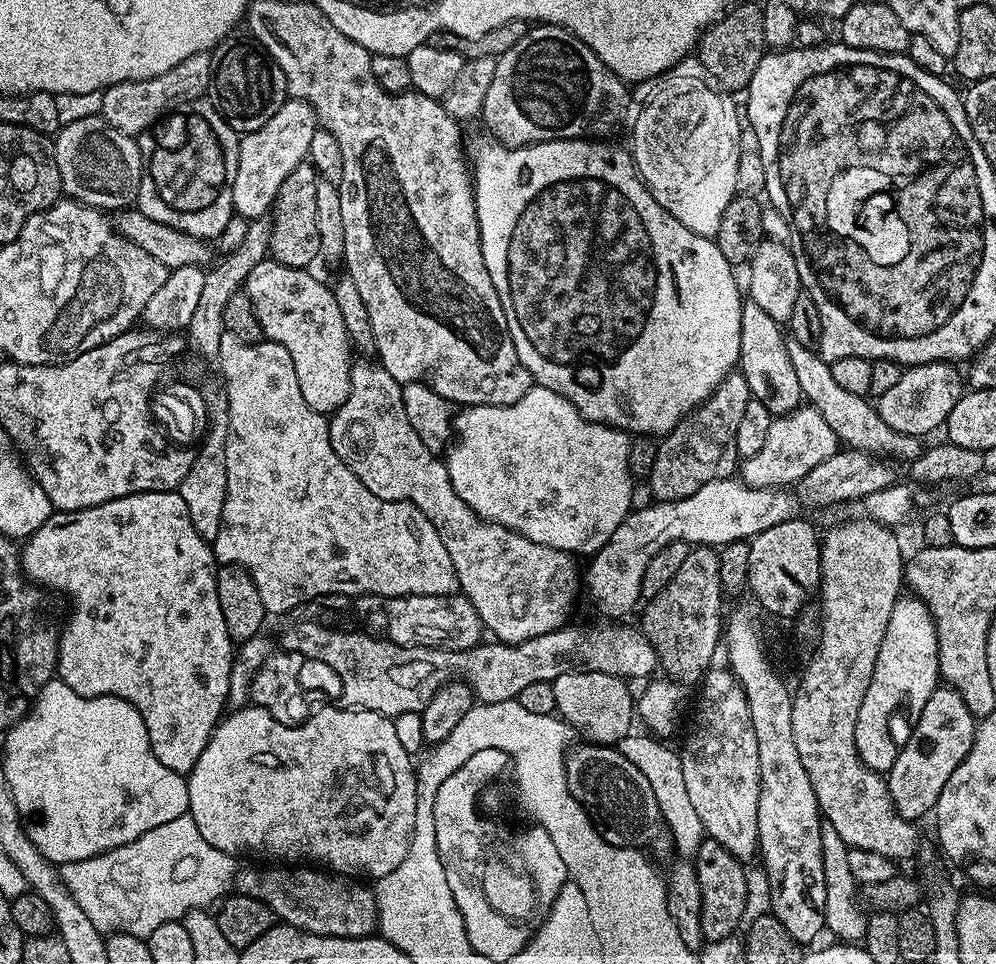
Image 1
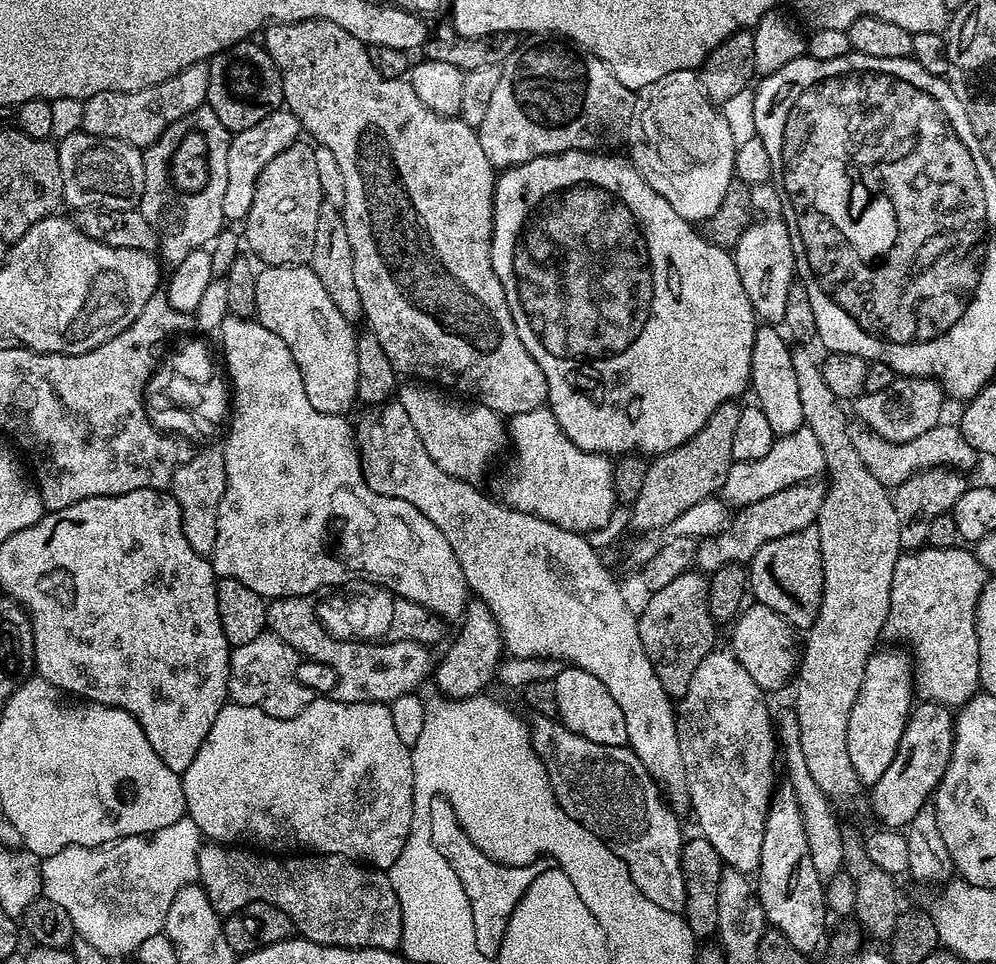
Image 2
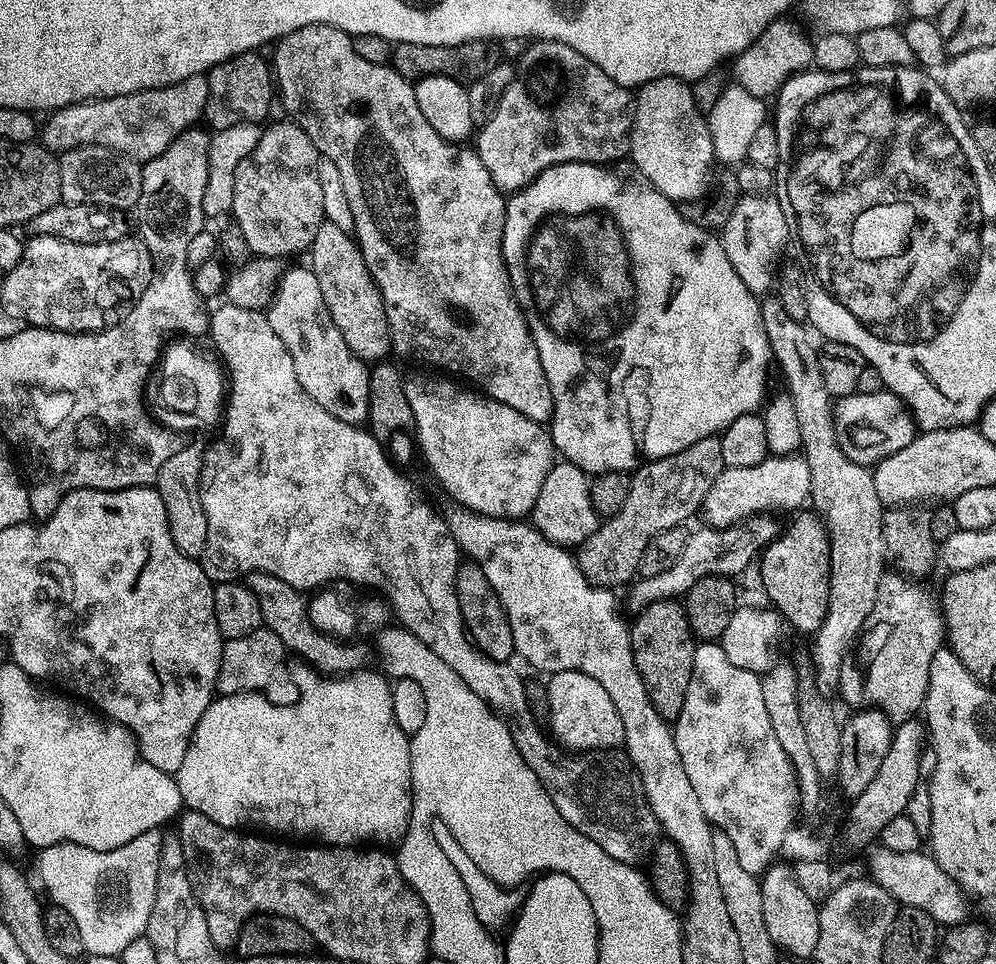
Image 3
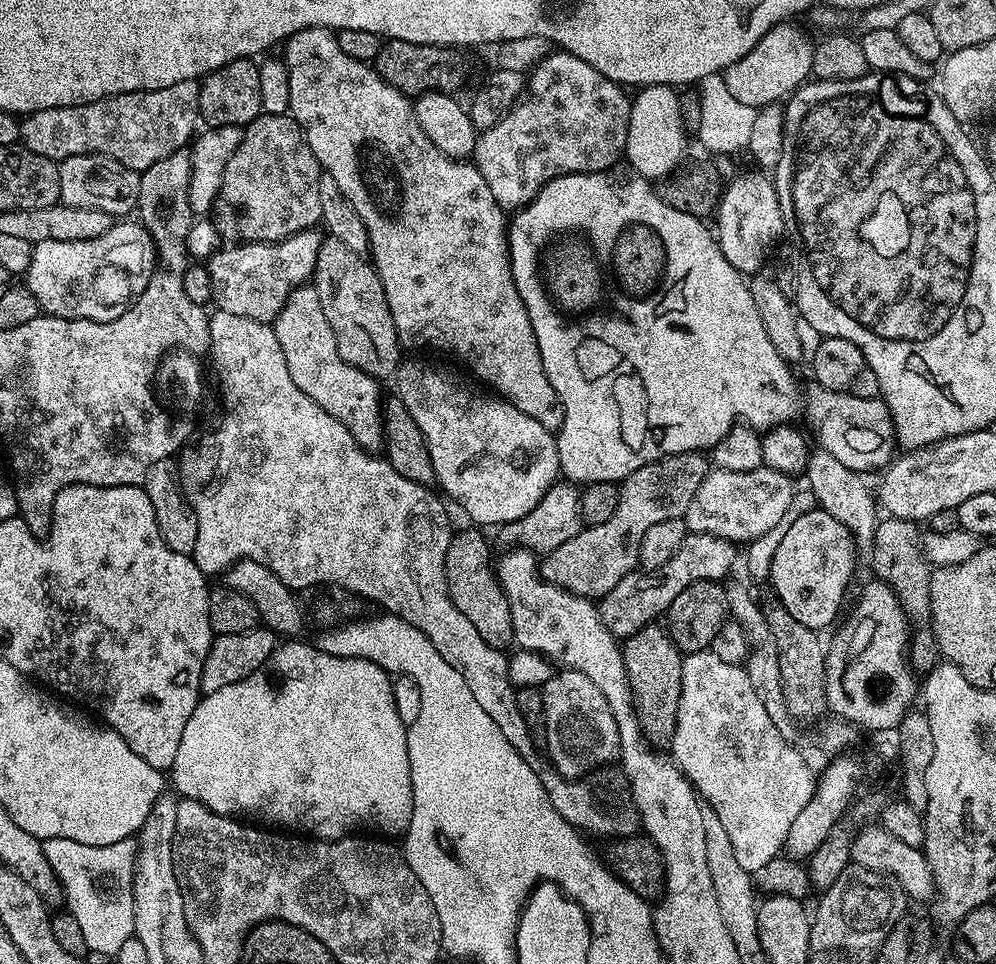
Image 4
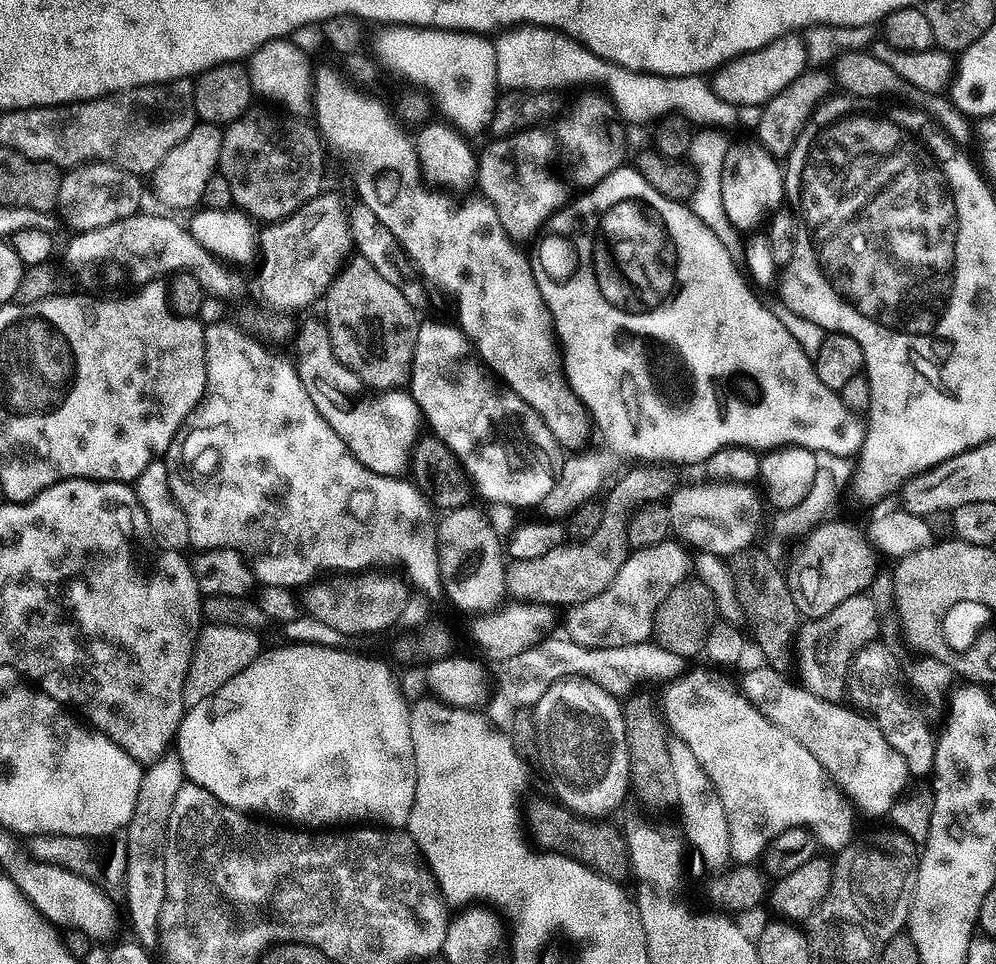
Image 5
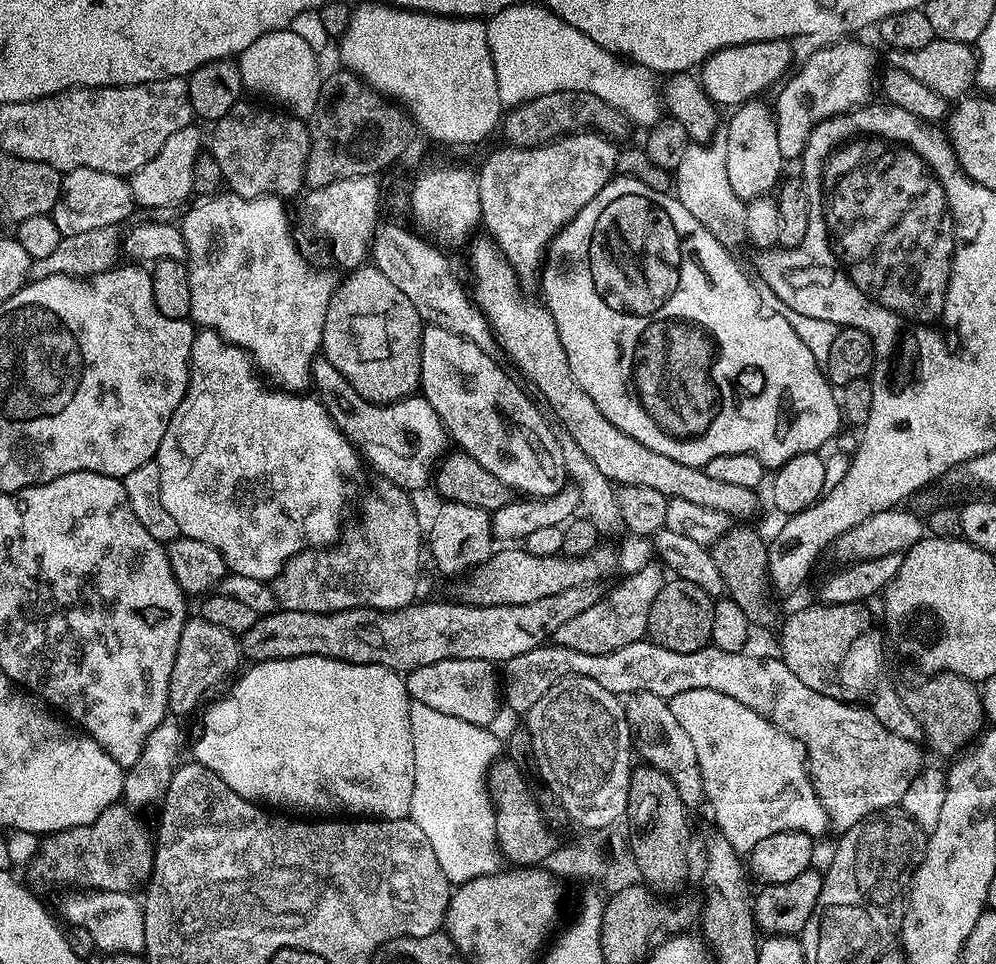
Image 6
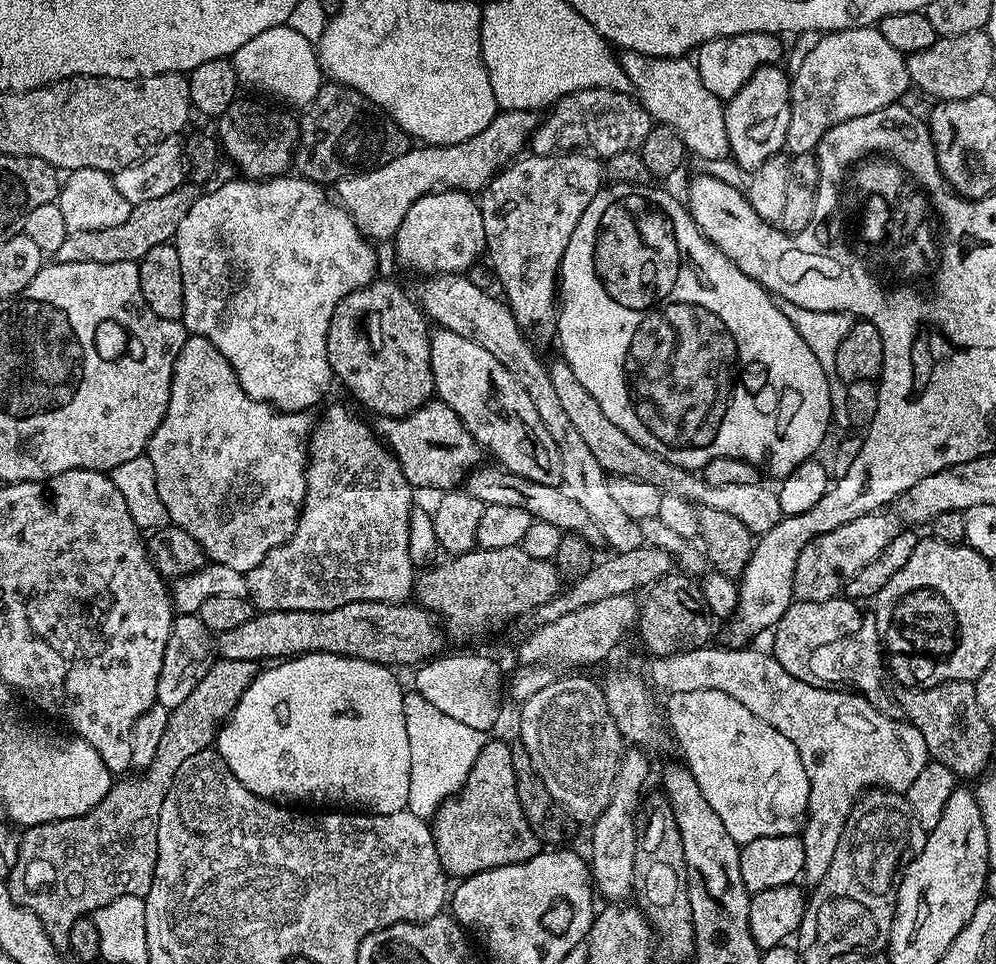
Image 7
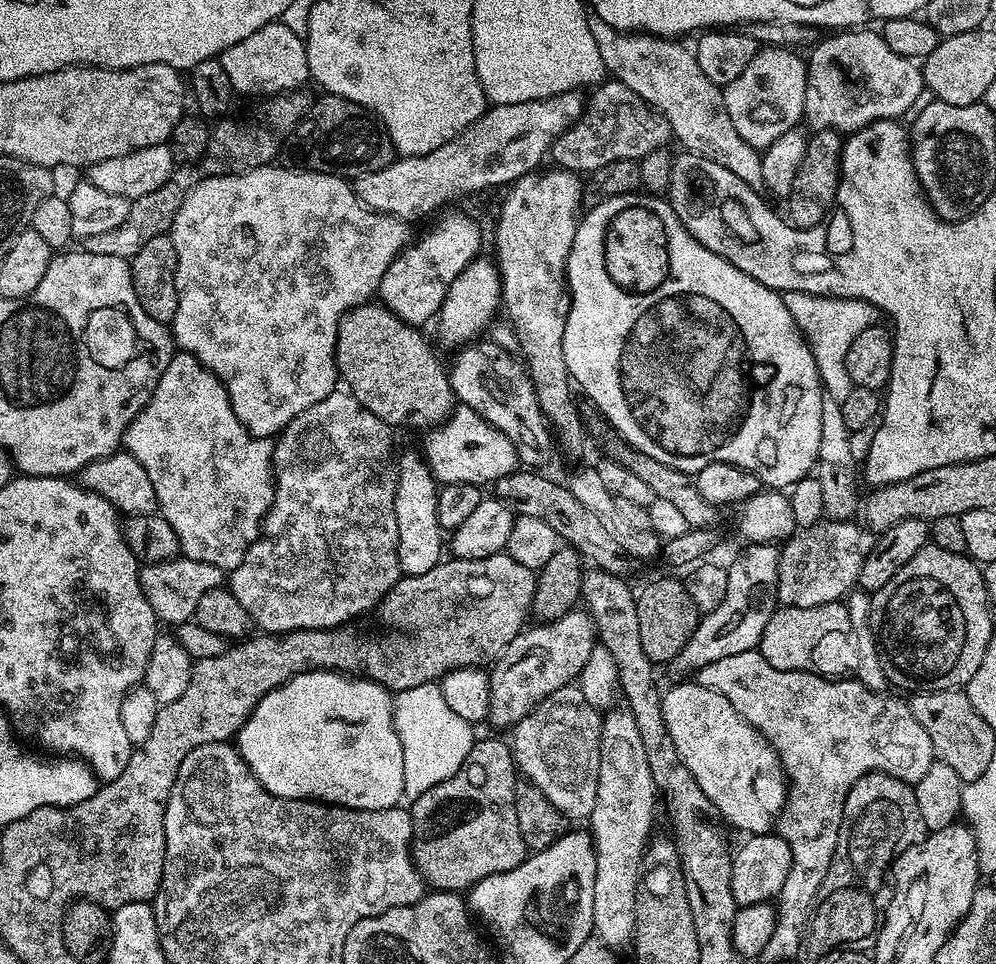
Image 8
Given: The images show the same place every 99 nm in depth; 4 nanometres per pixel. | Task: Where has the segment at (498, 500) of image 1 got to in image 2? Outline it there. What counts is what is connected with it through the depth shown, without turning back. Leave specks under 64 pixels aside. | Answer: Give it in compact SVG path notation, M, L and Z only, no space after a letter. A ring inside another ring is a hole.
M545 406L543 408L535 408L534 410L526 410L524 414L518 414L517 416L511 417L506 424L506 436L510 441L510 452L512 448L512 457L508 460L508 469L504 472L504 481L501 482L500 493L498 493L499 499L503 501L503 503L507 504L508 507L513 508L516 512L534 514L538 518L542 518L554 526L581 534L587 534L594 530L598 530L602 526L606 526L606 522L610 522L610 514L618 506L614 482L612 481L613 461L605 456L603 452L587 452L578 446L574 446L574 442L570 442L570 438L566 438L562 426L558 426L558 422L554 418L551 408Z

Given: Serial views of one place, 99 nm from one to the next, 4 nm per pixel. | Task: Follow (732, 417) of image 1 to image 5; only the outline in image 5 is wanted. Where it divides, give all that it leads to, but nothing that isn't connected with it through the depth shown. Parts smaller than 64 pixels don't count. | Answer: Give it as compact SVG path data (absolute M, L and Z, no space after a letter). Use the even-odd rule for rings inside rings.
M644 462L629 468L632 469L616 485L613 483L607 489L608 500L603 501L602 526L598 526L598 530L594 530L590 538L565 542L554 546L554 550L541 554L539 558L512 560L507 565L509 597L520 602L537 602L547 606L571 606L594 598L594 594L602 594L602 590L606 590L614 582L618 570L622 570L628 560L628 524L633 516L645 505L655 505L671 497L678 487L675 467L665 466L660 462Z

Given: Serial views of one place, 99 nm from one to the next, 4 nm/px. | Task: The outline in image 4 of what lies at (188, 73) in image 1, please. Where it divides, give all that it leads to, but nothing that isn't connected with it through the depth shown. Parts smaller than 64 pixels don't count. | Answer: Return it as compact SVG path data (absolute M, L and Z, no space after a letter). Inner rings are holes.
M187 80L166 86L162 90L123 92L117 96L104 96L89 104L27 113L20 120L20 140L23 147L34 150L34 154L42 154L57 162L74 158L78 154L102 154L122 162L122 166L142 173L154 166L154 162L162 162L162 158L187 149L197 135L196 124L200 123L200 85L197 81Z

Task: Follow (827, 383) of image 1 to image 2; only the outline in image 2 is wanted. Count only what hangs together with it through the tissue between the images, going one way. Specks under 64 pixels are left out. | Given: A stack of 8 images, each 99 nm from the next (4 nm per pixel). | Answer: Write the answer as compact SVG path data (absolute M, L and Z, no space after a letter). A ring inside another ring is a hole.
M859 422L849 423L848 433L850 442L854 442L854 450L858 450L858 458L882 482L885 488L894 490L906 478L910 478L916 472L925 472L928 468L954 468L957 470L969 470L978 461L978 453L972 449L970 442L962 438L959 427L955 423L941 422L935 424L926 434L918 434L918 438L910 438L910 442L890 442L886 438L876 435Z

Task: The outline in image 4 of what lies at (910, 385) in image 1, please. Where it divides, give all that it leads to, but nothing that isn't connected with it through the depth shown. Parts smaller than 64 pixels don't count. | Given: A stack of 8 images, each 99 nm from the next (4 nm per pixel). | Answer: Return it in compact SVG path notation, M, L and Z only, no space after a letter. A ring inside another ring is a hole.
M816 390L808 400L808 416L812 419L812 428L820 443L817 445L823 451L834 454L842 466L850 466L850 470L855 472L868 474L871 468L883 469L897 451L892 415L879 398L854 398L845 392Z

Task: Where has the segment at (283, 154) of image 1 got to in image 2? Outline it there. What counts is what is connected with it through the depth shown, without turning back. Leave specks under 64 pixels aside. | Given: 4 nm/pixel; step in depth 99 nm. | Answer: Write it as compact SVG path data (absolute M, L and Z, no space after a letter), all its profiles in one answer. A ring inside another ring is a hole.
M287 110L272 112L258 126L250 126L246 130L235 133L229 139L226 154L226 195L222 198L222 210L225 221L243 222L250 213L251 202L254 200L255 184L263 168L271 159L290 145L301 139L300 119Z

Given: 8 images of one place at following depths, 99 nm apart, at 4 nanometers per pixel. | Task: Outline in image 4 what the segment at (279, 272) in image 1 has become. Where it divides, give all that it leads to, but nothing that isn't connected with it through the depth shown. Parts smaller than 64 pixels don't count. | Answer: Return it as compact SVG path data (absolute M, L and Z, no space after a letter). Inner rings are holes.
M315 287L296 288L276 316L274 327L278 346L282 346L282 354L286 354L286 370L290 370L294 386L298 386L306 398L322 406L326 414L342 422L360 448L379 453L385 437L377 377L350 366L350 362L340 357L334 330L330 330L330 322L326 322L326 314L322 314L322 302L318 302Z

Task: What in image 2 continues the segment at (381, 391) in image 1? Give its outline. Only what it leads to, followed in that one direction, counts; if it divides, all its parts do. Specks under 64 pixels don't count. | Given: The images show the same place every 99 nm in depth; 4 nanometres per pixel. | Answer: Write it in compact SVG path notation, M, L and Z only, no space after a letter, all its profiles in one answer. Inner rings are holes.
M398 402L383 403L366 412L368 413L360 421L355 421L354 435L356 451L360 453L364 465L364 481L368 483L370 490L383 496L393 496L410 502L410 506L414 506L422 514L426 514L426 518L430 518L430 522L434 522L434 526L438 526L438 530L442 530L446 542L450 542L450 550L454 550L454 558L458 558L458 566L462 566L462 574L466 578L471 595L477 600L486 602L486 606L490 606L490 614L494 614L494 622L498 622L498 626L502 630L505 649L511 655L522 658L540 656L544 660L559 660L573 668L586 670L586 674L594 674L594 678L598 678L598 682L602 682L606 686L606 690L610 690L610 698L614 698L614 702L618 702L618 706L622 709L622 714L626 718L627 747L631 748L632 753L642 762L642 766L646 766L646 770L652 775L652 779L656 781L657 785L662 786L667 799L673 805L687 805L689 798L686 766L682 766L682 750L678 746L673 697L668 696L666 690L662 690L662 682L658 682L658 674L654 674L654 666L650 662L650 658L646 658L646 650L642 646L642 638L638 634L638 626L636 625L637 613L634 608L632 612L631 606L624 601L623 590L616 585L615 578L608 573L607 566L600 561L601 553L590 546L587 535L559 528L534 514L516 512L499 499L493 498L491 500L486 493L479 492L476 489L479 487L475 483L459 480L446 474L446 470L442 470L442 466L438 466L438 462L434 462L434 458L430 458L430 454L426 454L426 446L422 446L422 438L418 438L418 430L414 430L414 422L410 422L410 414L406 414L406 410Z

